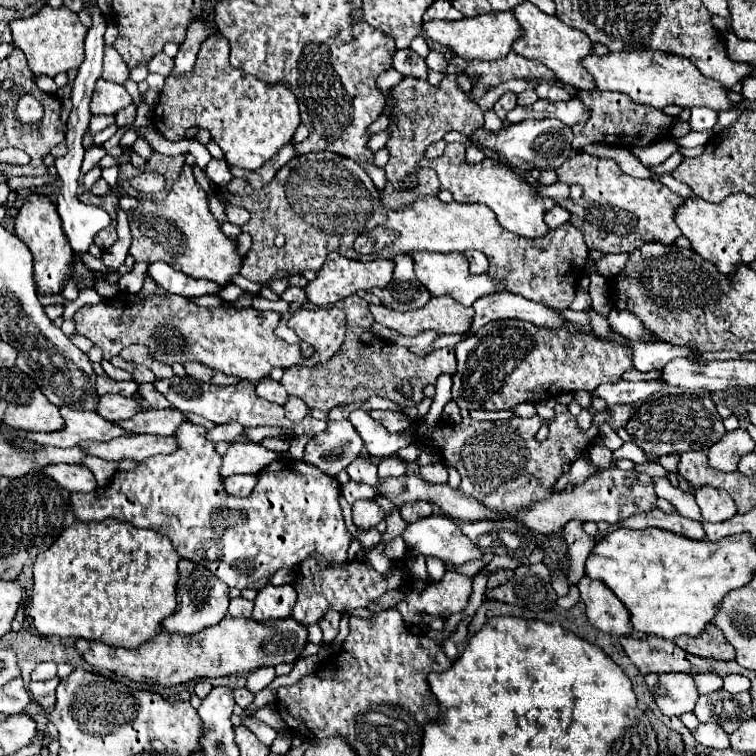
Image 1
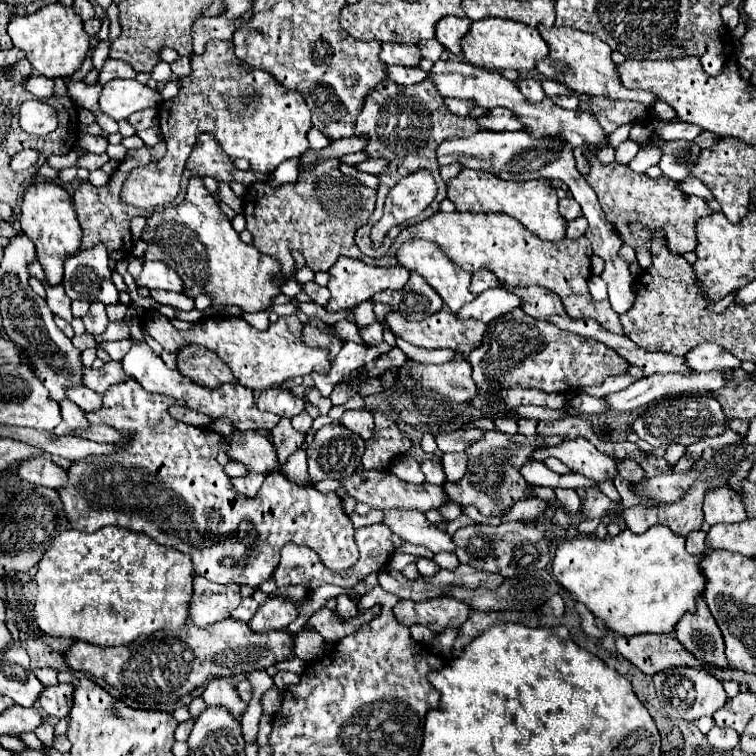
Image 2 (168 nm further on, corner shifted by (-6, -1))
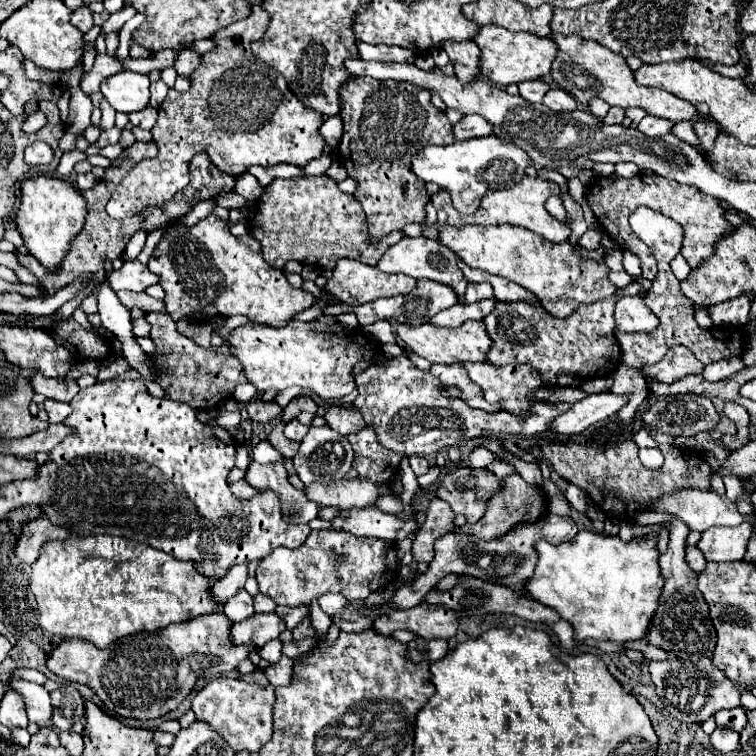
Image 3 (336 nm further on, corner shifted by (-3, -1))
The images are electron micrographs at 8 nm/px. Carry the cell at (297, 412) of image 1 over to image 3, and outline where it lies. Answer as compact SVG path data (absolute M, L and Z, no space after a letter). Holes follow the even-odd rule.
M290 420L290 422L286 424L286 428L284 428L284 436L290 438L290 440L302 440L308 430L310 430L310 426L300 424L298 420Z

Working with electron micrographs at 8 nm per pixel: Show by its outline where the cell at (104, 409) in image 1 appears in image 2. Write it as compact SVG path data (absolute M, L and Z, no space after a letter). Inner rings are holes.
M81 386L81 388L67 388L65 396L71 402L75 402L81 410L85 410L85 412L93 412L93 410L97 410L101 406L101 394L89 390L85 386Z

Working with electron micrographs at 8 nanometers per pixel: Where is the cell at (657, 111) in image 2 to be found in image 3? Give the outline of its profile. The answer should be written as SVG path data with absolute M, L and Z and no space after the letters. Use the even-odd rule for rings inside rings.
M682 120L682 122L678 122L676 126L674 126L674 130L672 130L676 136L680 136L680 140L684 140L684 142L690 142L690 144L694 144L698 150L702 150L700 148L700 142L698 142L698 138L696 138L696 134L694 134L694 130L692 130L692 124L688 122L688 120Z

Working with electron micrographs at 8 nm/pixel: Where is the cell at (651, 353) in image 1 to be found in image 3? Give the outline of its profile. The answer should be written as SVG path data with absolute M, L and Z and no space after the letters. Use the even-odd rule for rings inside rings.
M732 356L732 358L728 358L728 360L718 360L718 362L714 362L714 364L706 364L702 376L704 376L706 380L716 382L716 380L726 380L726 378L730 378L732 374L736 374L736 372L742 370L742 368L744 368L744 364L742 364L740 356Z

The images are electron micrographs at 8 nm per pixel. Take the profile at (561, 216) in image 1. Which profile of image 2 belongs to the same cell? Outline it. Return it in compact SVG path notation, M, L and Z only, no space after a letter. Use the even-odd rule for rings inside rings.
M577 218L573 222L569 222L569 228L567 228L567 236L569 238L579 238L583 236L587 230L587 220L585 218Z

